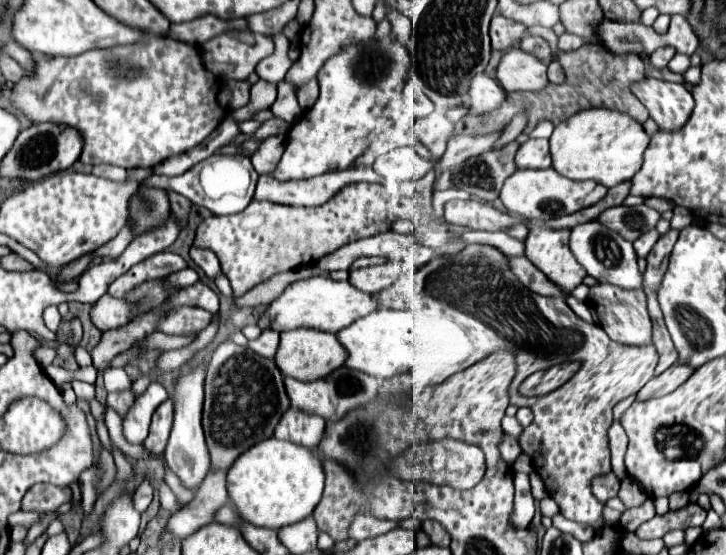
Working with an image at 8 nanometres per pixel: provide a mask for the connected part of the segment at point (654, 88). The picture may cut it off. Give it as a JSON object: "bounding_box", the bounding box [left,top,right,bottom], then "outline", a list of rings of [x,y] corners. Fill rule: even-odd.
{"bounding_box":[631,78,695,132],"outline":[[[645,78],[633,84],[631,90],[639,96],[651,118],[665,132],[675,132],[683,128],[695,106],[691,92],[683,84]]]}

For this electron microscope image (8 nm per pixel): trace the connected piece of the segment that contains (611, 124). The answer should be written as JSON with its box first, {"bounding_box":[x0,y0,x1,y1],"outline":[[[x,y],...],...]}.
{"bounding_box":[551,108,649,188],"outline":[[[589,108],[573,114],[563,124],[555,126],[551,138],[553,168],[571,180],[595,180],[607,188],[629,180],[641,168],[643,152],[649,144],[649,136],[643,126],[631,116],[607,110]]]}

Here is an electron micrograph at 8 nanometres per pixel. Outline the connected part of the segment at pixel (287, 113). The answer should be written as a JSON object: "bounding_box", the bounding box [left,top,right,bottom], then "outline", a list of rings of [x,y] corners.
{"bounding_box":[271,78,301,124],"outline":[[[283,78],[279,82],[279,94],[277,94],[275,104],[271,106],[271,112],[289,124],[293,124],[301,116],[301,108],[297,102],[297,96],[295,96],[295,88],[293,88],[293,84],[289,84],[287,78]]]}

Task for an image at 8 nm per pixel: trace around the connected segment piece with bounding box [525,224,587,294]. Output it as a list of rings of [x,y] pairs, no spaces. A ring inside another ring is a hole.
[[[531,224],[525,240],[527,258],[531,258],[531,262],[567,294],[571,294],[573,288],[579,286],[587,276],[585,268],[571,254],[569,234],[569,228],[553,230]]]

